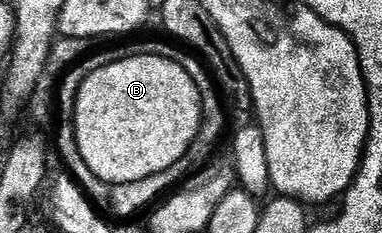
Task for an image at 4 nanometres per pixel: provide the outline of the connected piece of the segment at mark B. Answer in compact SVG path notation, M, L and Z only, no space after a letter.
M138 53L135 57L122 57L119 61L107 60L96 71L92 71L84 79L78 97L74 101L74 134L80 147L80 155L84 155L84 163L88 163L91 178L107 181L107 186L117 187L124 183L136 183L140 179L157 177L159 173L168 171L177 161L185 157L186 152L194 146L195 139L202 129L202 93L196 87L194 76L173 56L161 57L158 53Z

